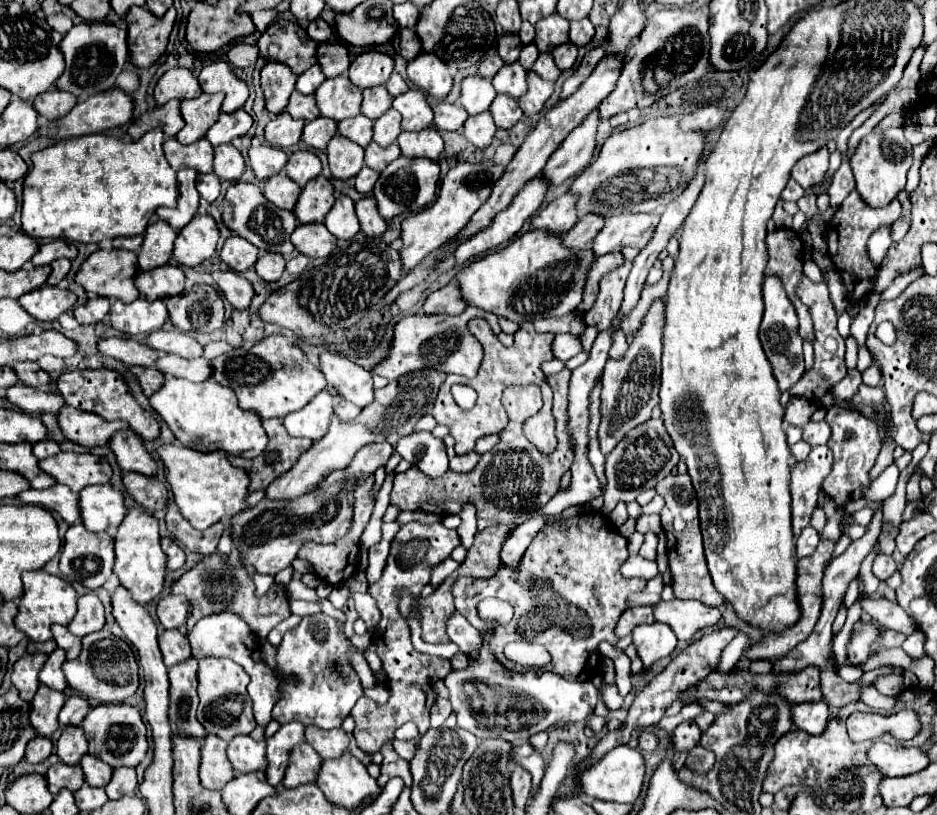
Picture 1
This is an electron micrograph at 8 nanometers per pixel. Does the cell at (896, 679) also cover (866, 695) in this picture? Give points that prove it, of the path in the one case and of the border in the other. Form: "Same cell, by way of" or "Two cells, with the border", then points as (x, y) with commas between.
Two cells, with the border (874, 687), (885, 696), (899, 698)

